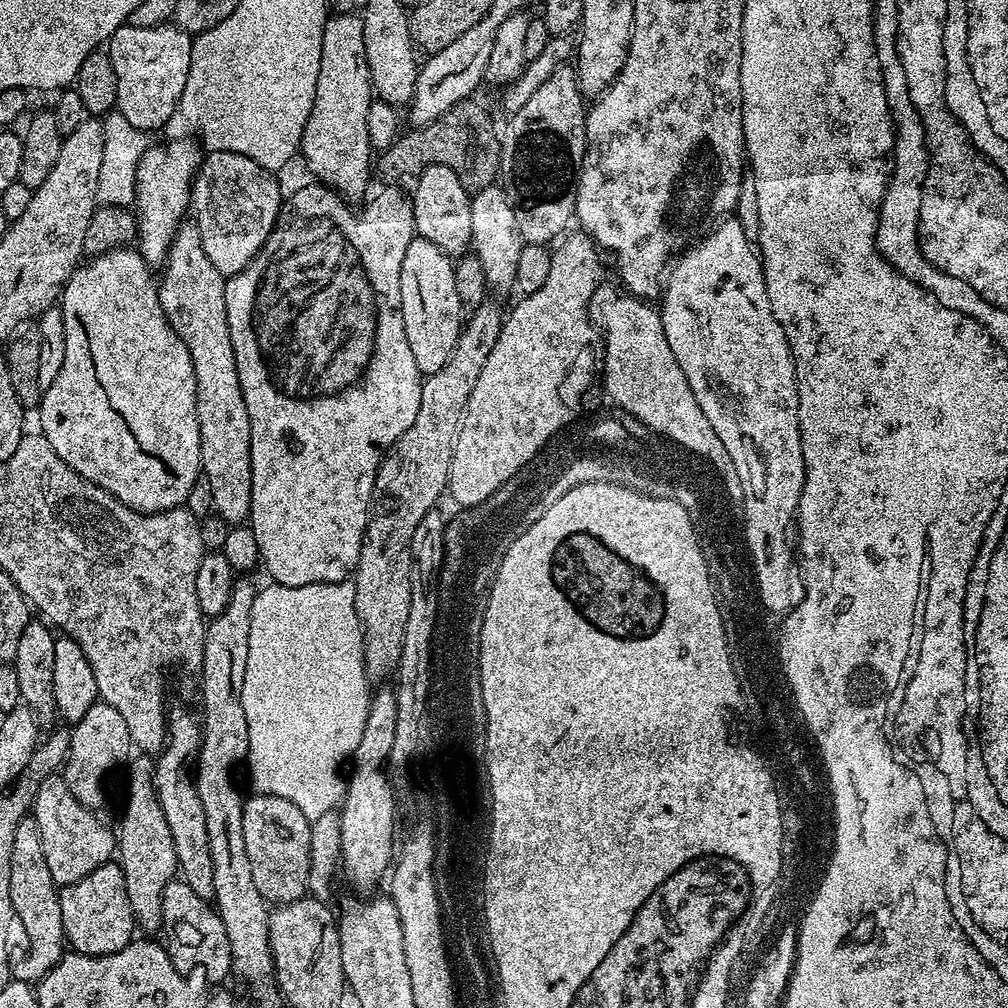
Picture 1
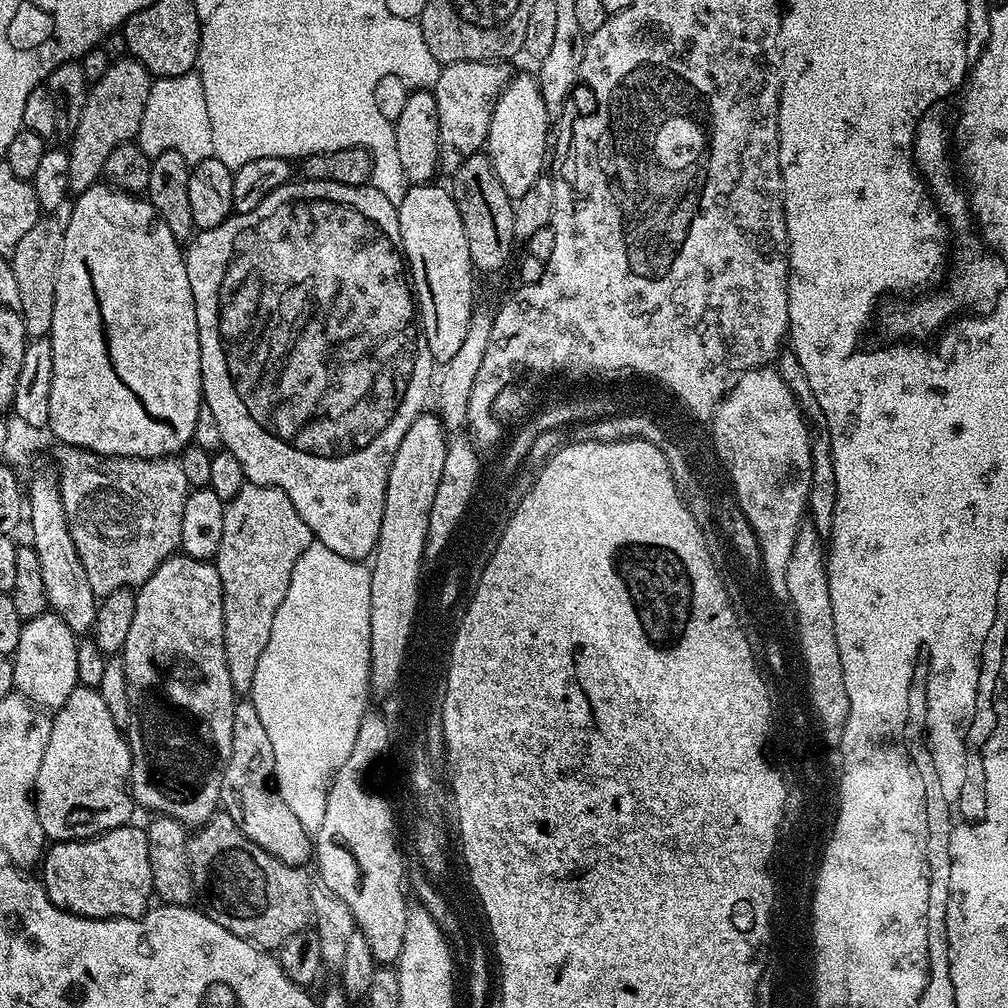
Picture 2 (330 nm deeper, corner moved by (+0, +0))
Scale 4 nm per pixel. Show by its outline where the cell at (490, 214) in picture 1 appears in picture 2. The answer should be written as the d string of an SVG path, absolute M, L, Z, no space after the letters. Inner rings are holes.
M513 75L494 106L486 145L494 174L498 174L502 190L506 190L513 202L522 198L522 194L526 194L526 190L530 190L530 186L534 186L536 179L545 171L544 155L550 152L548 120L550 113L540 93L539 79L535 75Z

